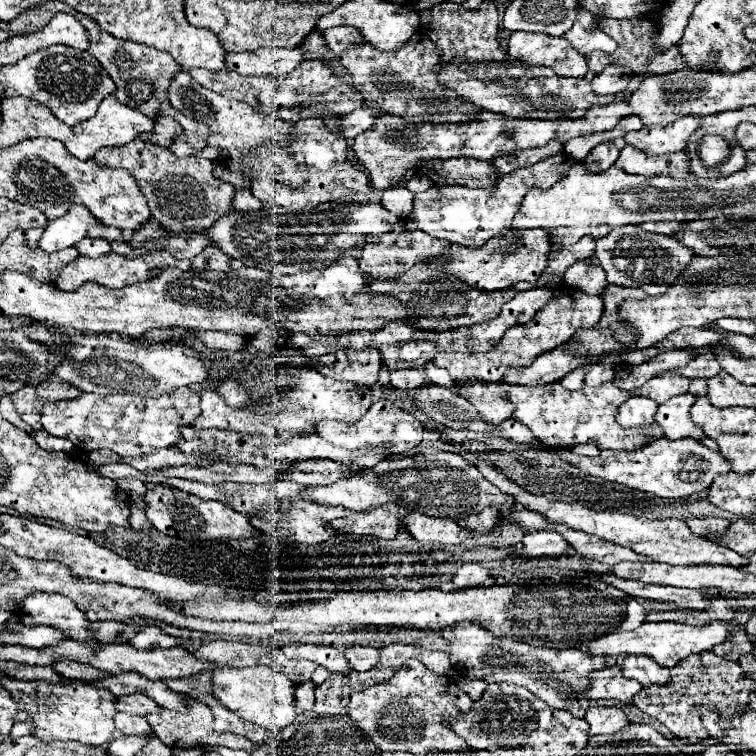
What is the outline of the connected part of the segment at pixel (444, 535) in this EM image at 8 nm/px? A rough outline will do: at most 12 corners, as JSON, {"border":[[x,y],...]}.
{"border":[[419,512],[403,520],[421,542],[463,544],[469,530]]}

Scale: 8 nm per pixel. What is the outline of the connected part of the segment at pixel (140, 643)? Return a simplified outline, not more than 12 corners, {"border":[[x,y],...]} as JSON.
{"border":[[145,626],[129,642],[141,648],[173,648],[177,640]]}

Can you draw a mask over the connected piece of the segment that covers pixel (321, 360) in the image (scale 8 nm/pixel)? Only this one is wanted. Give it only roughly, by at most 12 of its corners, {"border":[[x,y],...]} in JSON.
{"border":[[343,350],[317,357],[310,365],[333,380],[373,386],[381,354]]}

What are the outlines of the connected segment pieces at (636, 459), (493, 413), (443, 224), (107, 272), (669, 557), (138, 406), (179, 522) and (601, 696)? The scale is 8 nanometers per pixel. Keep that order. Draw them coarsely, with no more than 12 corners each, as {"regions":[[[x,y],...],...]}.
{"regions":[[[693,438],[559,456],[661,498],[709,488],[731,464]],[[455,382],[485,422],[511,418],[505,382]],[[559,152],[501,176],[495,194],[455,186],[415,196],[429,236],[479,248],[511,230],[529,188],[551,188],[575,160]],[[169,252],[141,258],[107,254],[69,262],[57,288],[73,292],[95,282],[117,290],[145,280],[151,270],[175,266],[189,260]],[[499,488],[557,524],[669,564],[747,566],[681,518],[643,520]],[[179,388],[161,398],[81,394],[47,402],[43,428],[81,450],[171,448],[200,414]],[[157,484],[147,518],[181,540],[251,538],[249,516]],[[619,666],[593,672],[589,698],[631,704],[643,688]]]}

